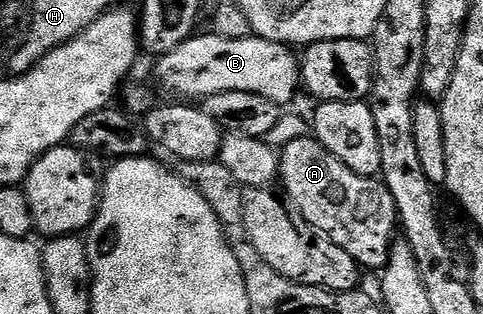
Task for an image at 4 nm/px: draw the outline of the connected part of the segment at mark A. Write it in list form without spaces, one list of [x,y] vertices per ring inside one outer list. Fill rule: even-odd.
[[[313,137],[289,140],[281,148],[278,161],[281,190],[319,236],[331,239],[344,253],[358,262],[359,268],[385,267],[390,245],[399,230],[396,201],[381,178],[352,173]]]

